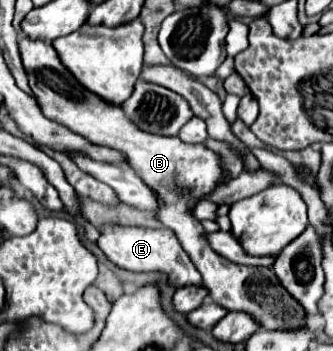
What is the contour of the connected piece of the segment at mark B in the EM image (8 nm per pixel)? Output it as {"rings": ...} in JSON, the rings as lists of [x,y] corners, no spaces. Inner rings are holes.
{"rings":[[[21,38],[19,52],[25,72],[29,74],[29,86],[43,114],[67,126],[75,134],[81,134],[91,144],[123,152],[129,166],[135,168],[143,182],[159,194],[161,208],[157,212],[157,218],[177,234],[183,250],[191,256],[193,264],[201,272],[203,286],[209,286],[209,296],[213,298],[213,302],[221,302],[227,312],[245,310],[245,314],[253,314],[253,318],[257,318],[257,322],[261,322],[261,328],[265,330],[299,330],[301,326],[307,326],[305,310],[301,310],[301,304],[281,286],[281,282],[277,282],[277,276],[271,268],[233,264],[215,254],[203,240],[205,230],[189,210],[197,204],[201,194],[211,192],[213,186],[221,182],[221,162],[217,162],[217,154],[213,154],[213,150],[209,150],[205,144],[185,144],[177,136],[157,136],[141,132],[123,114],[121,106],[103,102],[93,92],[85,90],[77,80],[73,94],[73,76],[61,64],[55,48],[49,42]]]}

